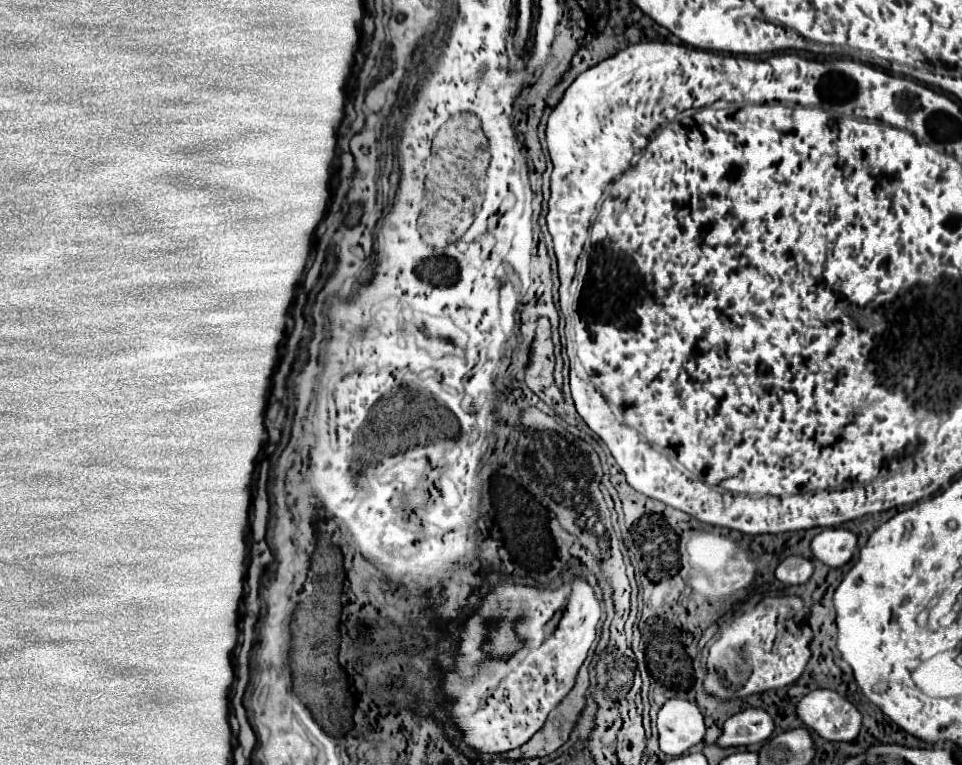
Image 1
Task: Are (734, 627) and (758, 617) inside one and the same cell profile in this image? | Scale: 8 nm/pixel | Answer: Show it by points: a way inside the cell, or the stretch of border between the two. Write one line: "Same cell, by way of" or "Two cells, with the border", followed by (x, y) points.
Same cell, by way of (746, 622)

